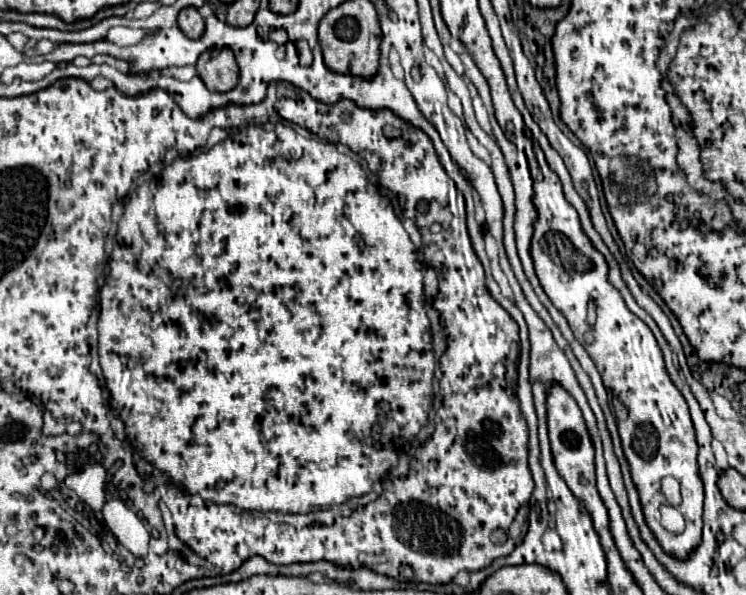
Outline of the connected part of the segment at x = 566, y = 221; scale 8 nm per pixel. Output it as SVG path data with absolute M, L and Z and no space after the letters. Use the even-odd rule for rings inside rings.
M540 159L532 167L532 179L534 179L536 221L534 221L530 255L534 261L536 275L546 295L554 303L554 307L568 319L574 337L580 343L584 343L586 335L596 337L596 345L584 345L584 349L590 353L592 361L596 363L608 395L618 399L628 409L628 417L624 421L618 421L618 433L622 439L624 455L630 465L632 481L640 495L644 521L654 533L660 547L664 549L664 553L684 561L702 541L702 501L704 501L702 479L698 475L698 463L696 463L698 445L696 445L688 405L666 373L662 351L652 331L646 327L644 321L640 321L634 313L630 313L620 293L610 285L606 277L608 265L604 257L592 247L586 233L582 233L578 213L564 199L558 175L546 165L544 159ZM666 475L674 475L680 481L684 491L686 531L680 535L668 533L660 525L660 511L658 511L658 507L662 505L660 481Z

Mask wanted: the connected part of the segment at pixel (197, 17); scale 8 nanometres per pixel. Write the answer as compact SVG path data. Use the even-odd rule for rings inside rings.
M186 7L180 11L178 15L178 27L180 31L190 37L190 39L200 39L202 33L204 33L204 19L202 15L198 13L198 9L194 7Z

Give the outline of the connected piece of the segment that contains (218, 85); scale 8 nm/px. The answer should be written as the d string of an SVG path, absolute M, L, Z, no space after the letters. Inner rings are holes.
M230 49L204 51L196 63L198 77L210 91L230 91L238 83L238 63Z

